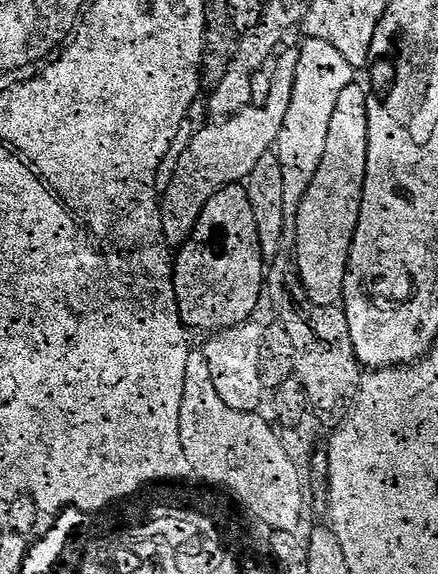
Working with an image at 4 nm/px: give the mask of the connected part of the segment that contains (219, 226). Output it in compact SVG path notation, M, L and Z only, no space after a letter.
M237 183L222 188L206 204L191 236L174 258L173 280L185 323L191 329L209 332L247 323L262 302L266 263L257 214L247 187Z

